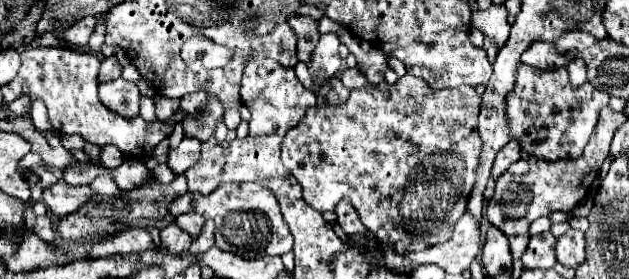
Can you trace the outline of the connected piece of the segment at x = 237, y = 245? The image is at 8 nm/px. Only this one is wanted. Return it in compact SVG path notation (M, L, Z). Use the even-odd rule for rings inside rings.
M228 183L220 185L210 195L184 193L170 203L170 213L178 217L180 213L196 211L204 219L214 219L216 223L216 245L220 249L232 251L246 259L258 259L266 255L284 255L292 251L292 235L282 219L278 201L274 195L256 183Z

